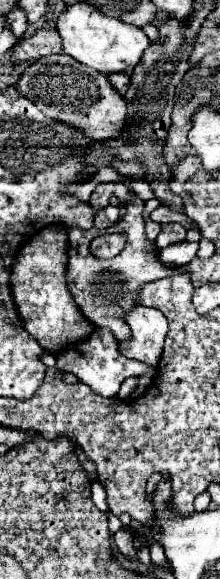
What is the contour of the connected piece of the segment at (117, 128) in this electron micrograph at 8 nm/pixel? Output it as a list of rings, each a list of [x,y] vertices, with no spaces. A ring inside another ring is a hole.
[[[52,54],[48,58],[28,64],[26,72],[22,72],[16,78],[16,90],[24,98],[32,100],[38,106],[38,110],[44,112],[44,116],[76,128],[92,140],[118,138],[118,134],[124,128],[126,120],[124,98],[116,92],[106,74],[80,64],[72,56]]]

